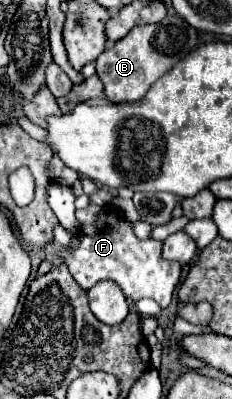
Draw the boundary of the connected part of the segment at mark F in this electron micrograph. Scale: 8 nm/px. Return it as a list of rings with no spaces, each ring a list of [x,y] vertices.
[[[104,205],[94,223],[80,227],[78,241],[76,249],[66,249],[62,253],[62,261],[68,265],[72,277],[82,289],[88,291],[98,281],[112,279],[132,301],[150,297],[162,309],[170,305],[174,287],[180,281],[180,263],[162,259],[162,241],[140,241],[132,231],[132,223],[126,221],[116,209],[108,209]]]

